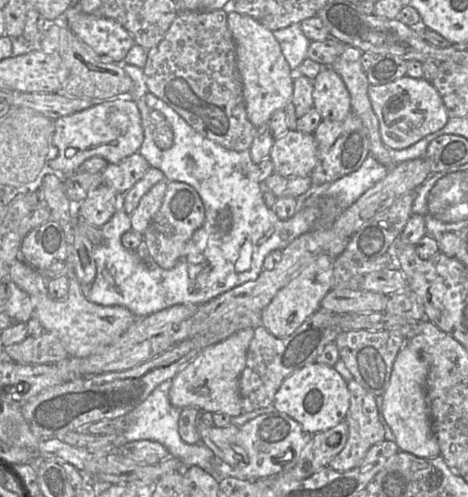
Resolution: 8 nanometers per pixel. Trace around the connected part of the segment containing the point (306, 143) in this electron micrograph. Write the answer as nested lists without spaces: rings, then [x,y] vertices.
[[[288,130],[275,139],[269,158],[275,173],[283,177],[309,176],[317,164],[314,135]]]

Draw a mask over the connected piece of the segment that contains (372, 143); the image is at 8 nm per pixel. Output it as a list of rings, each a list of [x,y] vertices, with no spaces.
[[[345,46],[331,68],[341,77],[349,92],[351,112],[360,118],[367,130],[370,154],[382,165],[391,168],[395,163],[391,151],[381,139],[379,121],[371,106],[368,95],[369,83],[361,65],[362,53],[356,47]]]

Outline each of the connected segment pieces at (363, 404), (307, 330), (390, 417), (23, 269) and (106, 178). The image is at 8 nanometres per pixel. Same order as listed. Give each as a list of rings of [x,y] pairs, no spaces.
[[[355,379],[347,382],[347,387],[350,405],[344,420],[348,426],[348,439],[343,450],[328,463],[329,468],[339,472],[357,467],[373,445],[385,440],[385,432],[378,419],[376,396]]]
[[[319,309],[286,338],[276,338],[262,325],[255,328],[239,381],[243,413],[273,404],[283,380],[293,372],[315,363],[324,347],[334,343],[340,332],[336,329],[336,314],[325,309]]]
[[[404,344],[394,361],[389,385],[383,394],[383,417],[395,436],[400,451],[419,458],[440,456],[437,438],[431,426],[431,412],[426,393],[427,362],[421,354]]]
[[[21,257],[10,268],[9,279],[31,298],[34,317],[48,331],[58,337],[70,356],[87,357],[101,348],[114,343],[136,320],[135,315],[123,306],[102,306],[90,302],[85,296],[85,289],[76,279],[75,273],[67,265],[69,294],[63,301],[53,300],[48,293],[47,279],[28,265]]]
[[[139,153],[132,154],[118,164],[108,164],[101,172],[103,184],[123,195],[138,182],[150,165]]]

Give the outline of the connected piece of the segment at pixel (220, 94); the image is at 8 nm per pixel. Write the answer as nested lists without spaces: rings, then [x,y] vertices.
[[[227,9],[180,12],[162,41],[148,50],[143,72],[148,92],[169,105],[195,131],[228,150],[241,152],[250,149],[257,128],[247,118],[243,84],[236,62],[236,45],[227,19]]]

